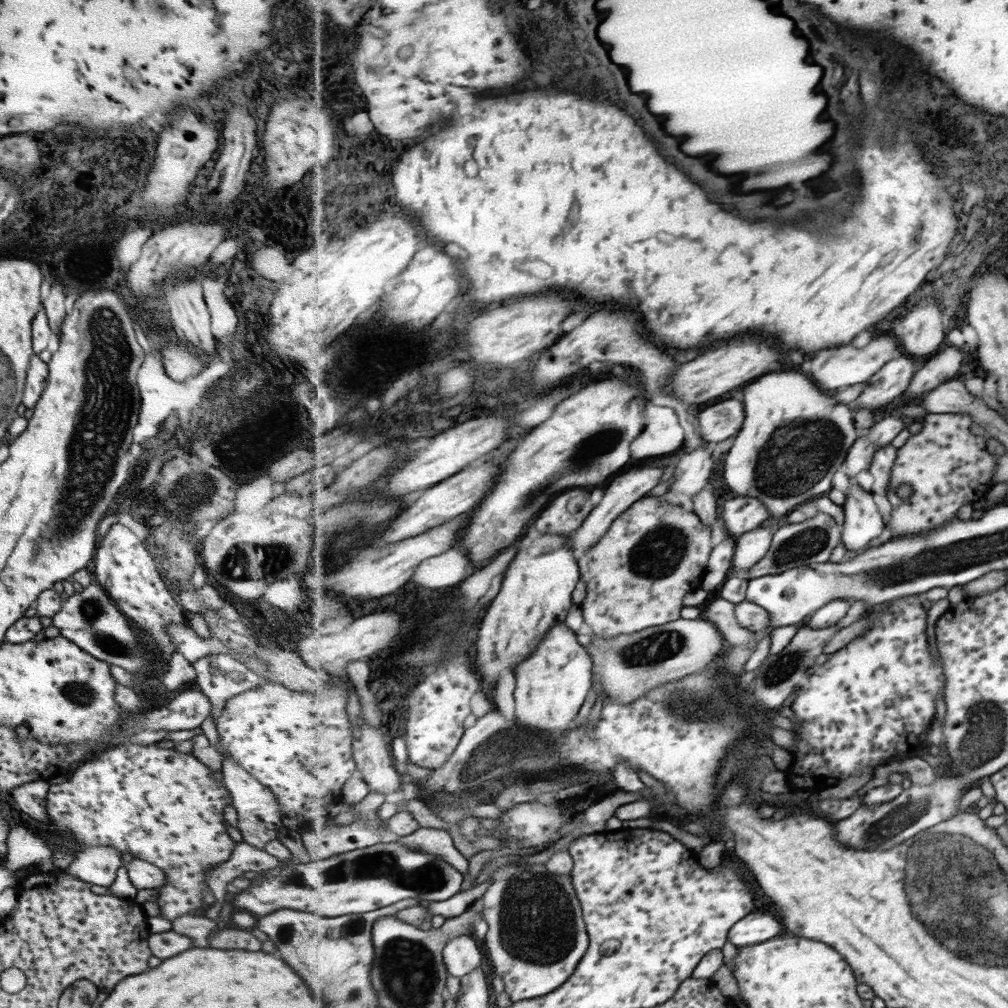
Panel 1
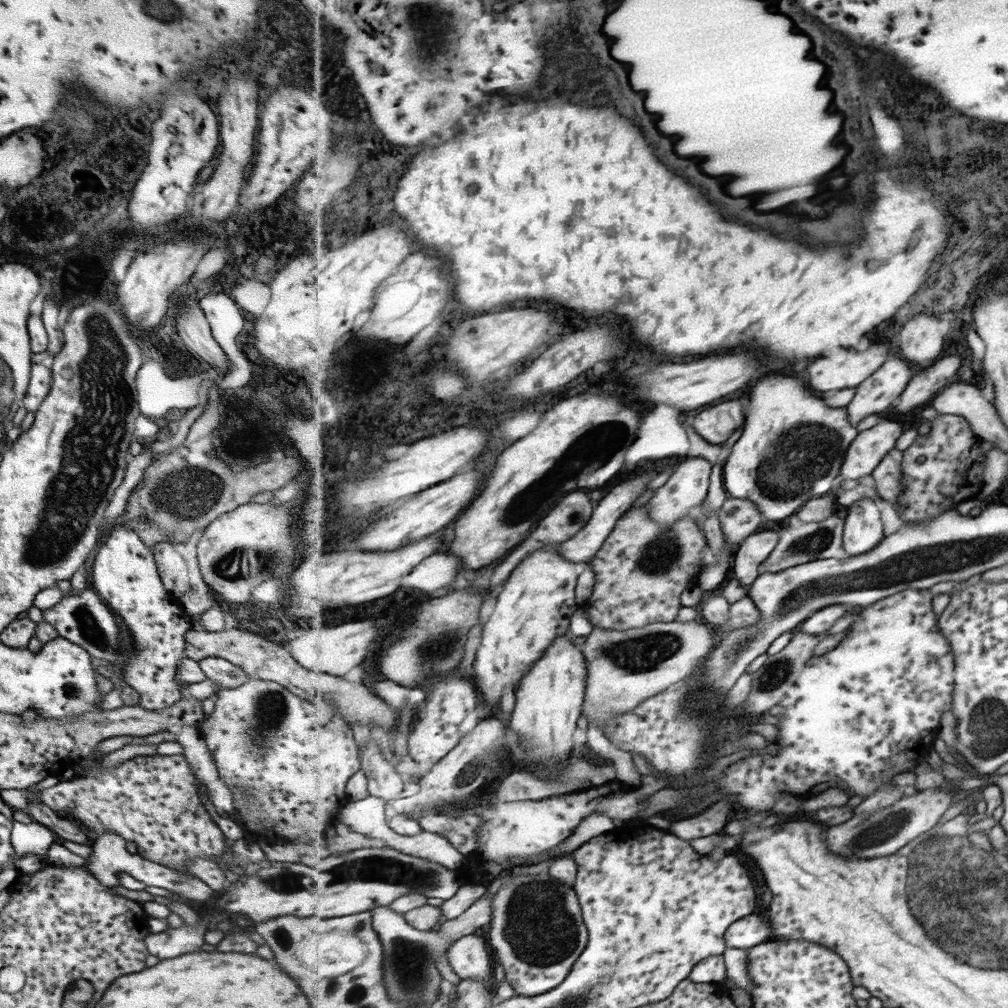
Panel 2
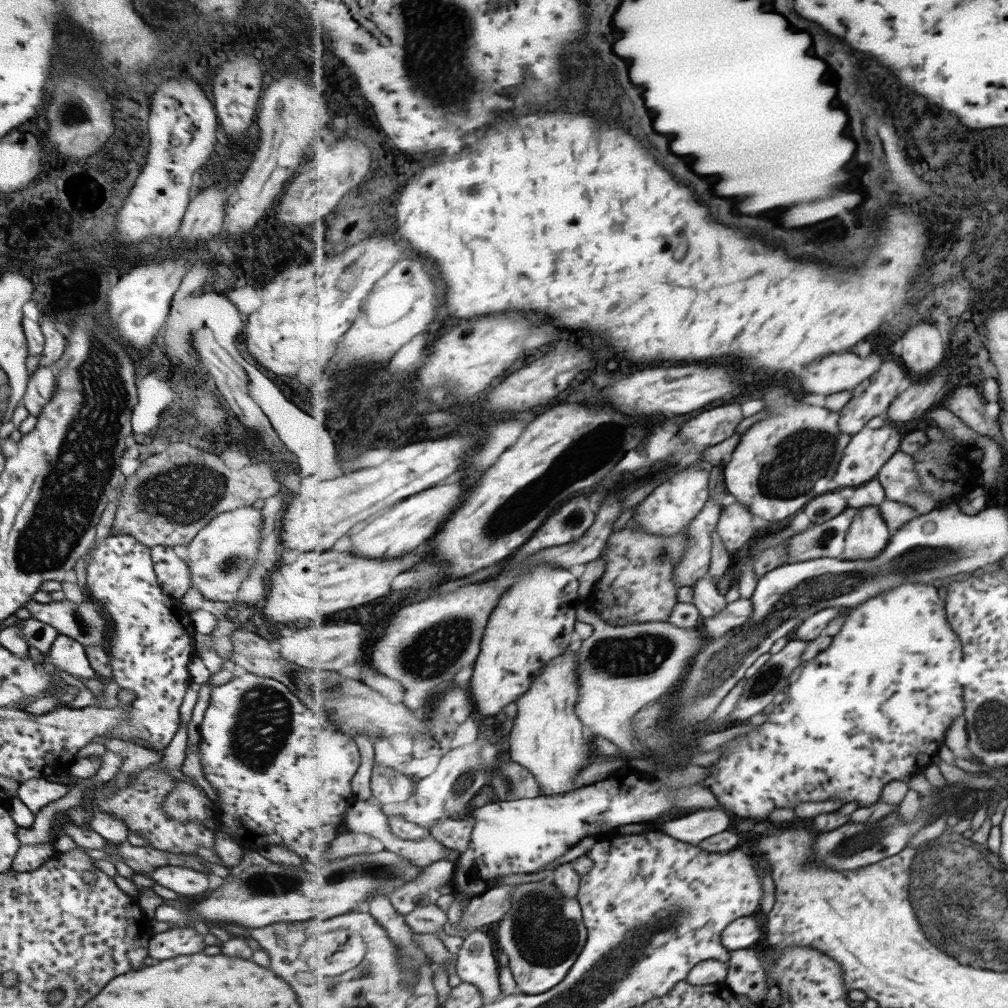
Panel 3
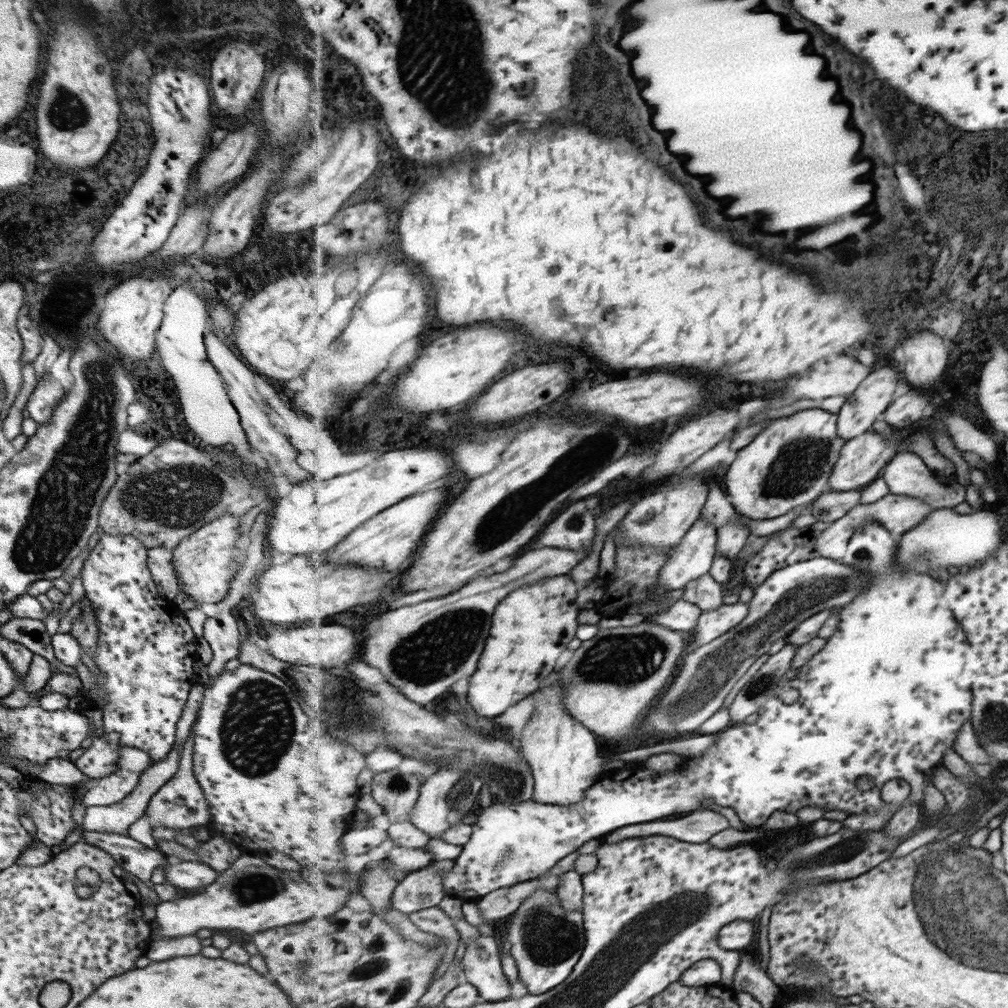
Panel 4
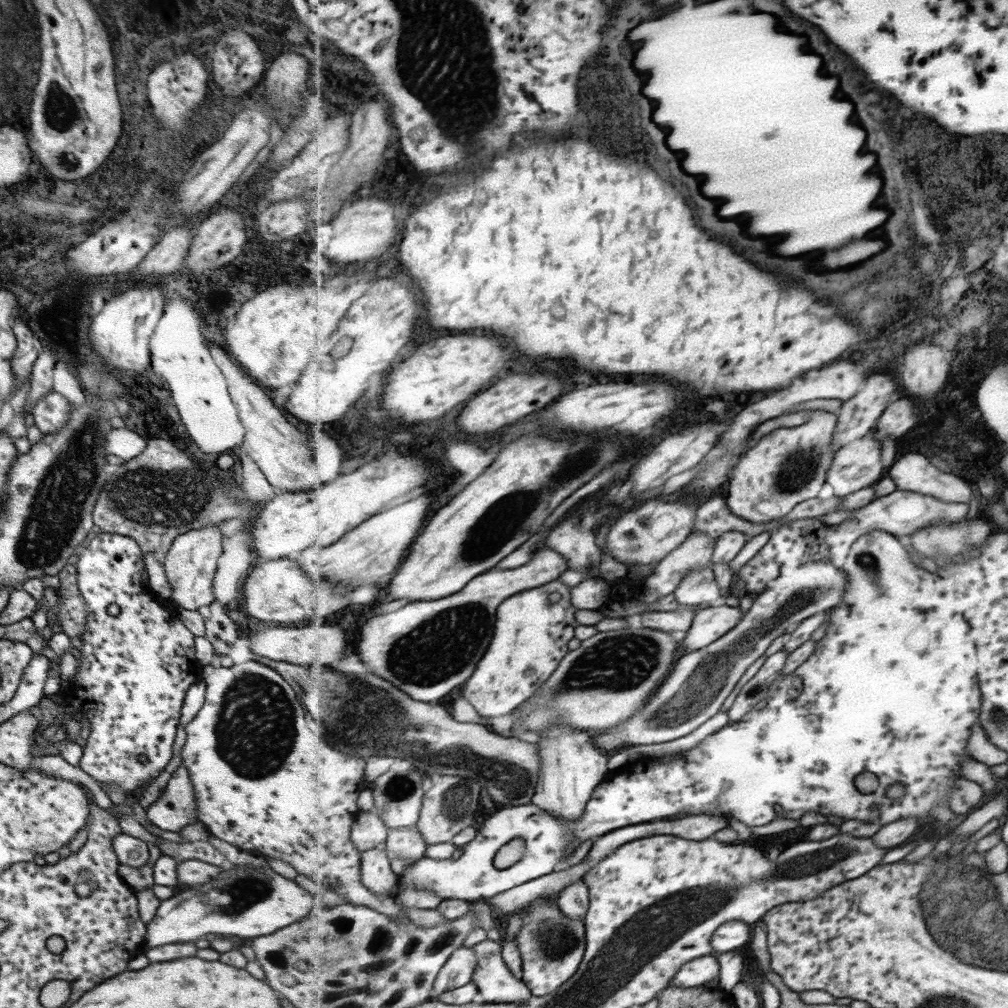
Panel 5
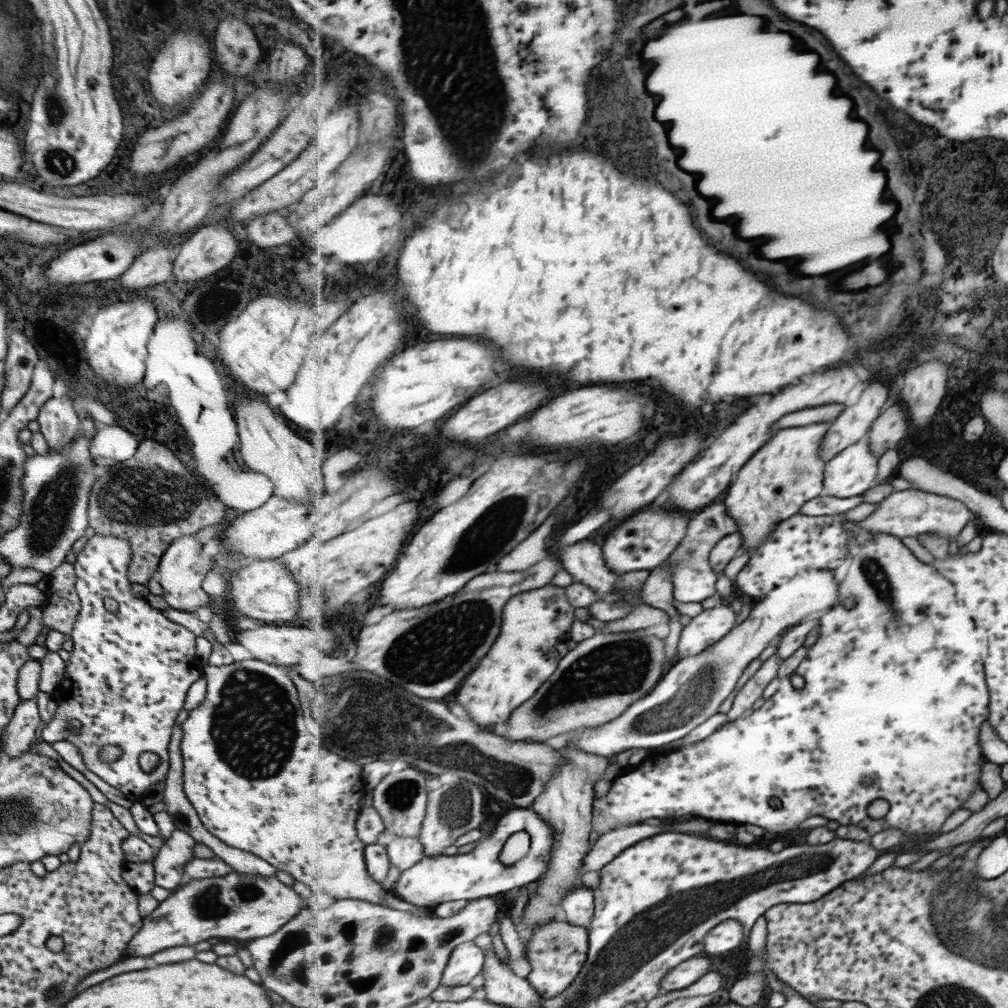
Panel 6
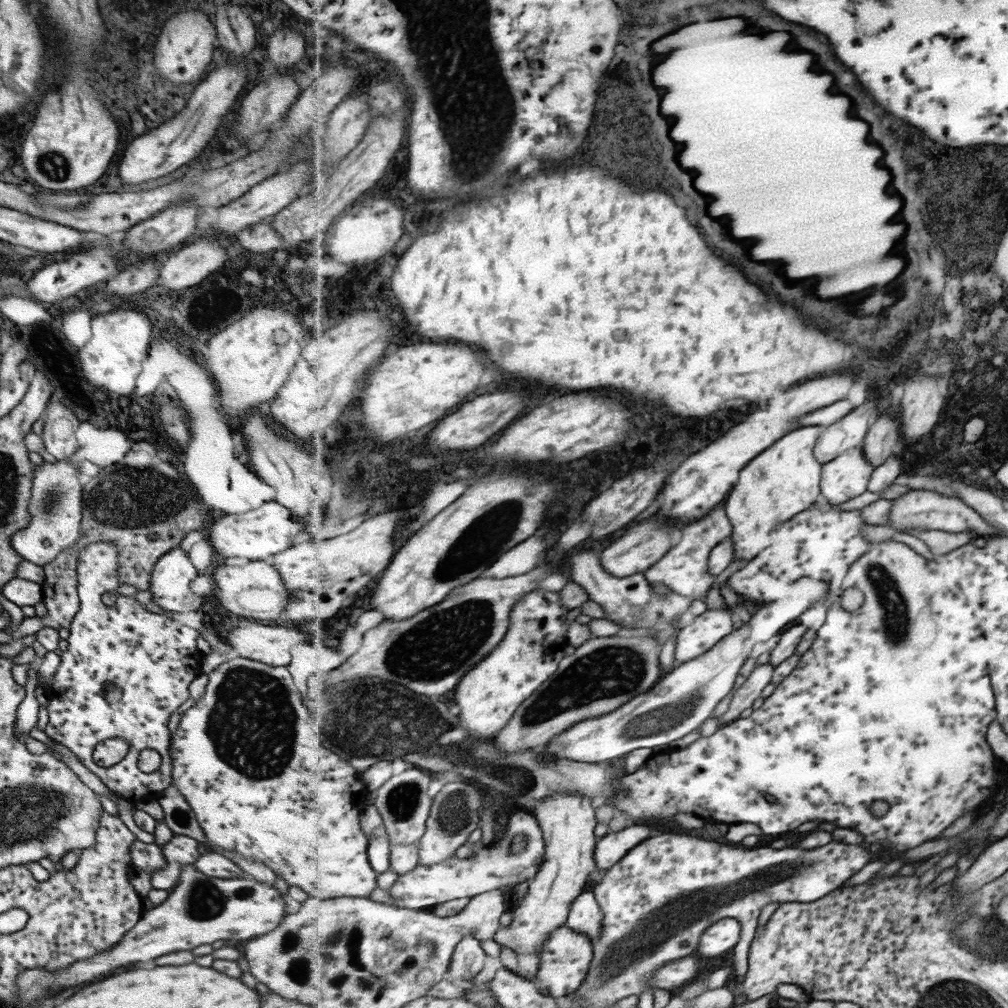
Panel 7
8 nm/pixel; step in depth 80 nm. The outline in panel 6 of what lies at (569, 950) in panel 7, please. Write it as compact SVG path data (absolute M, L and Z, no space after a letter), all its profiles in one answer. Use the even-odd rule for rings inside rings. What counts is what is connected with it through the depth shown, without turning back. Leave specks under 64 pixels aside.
M564 919L553 920L549 924L535 927L528 940L528 962L531 972L528 979L543 998L555 997L571 988L571 983L584 968L588 959L590 942L588 928L569 924Z

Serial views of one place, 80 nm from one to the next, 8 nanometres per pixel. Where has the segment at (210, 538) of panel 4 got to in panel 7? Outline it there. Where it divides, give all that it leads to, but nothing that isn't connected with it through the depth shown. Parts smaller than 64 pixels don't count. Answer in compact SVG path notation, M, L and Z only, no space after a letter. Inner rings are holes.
M179 545L166 551L152 566L152 571L150 572L148 591L151 593L151 600L159 608L171 613L196 611L201 606L202 596L191 593L190 582L198 574L199 572L189 562L187 553L181 550Z

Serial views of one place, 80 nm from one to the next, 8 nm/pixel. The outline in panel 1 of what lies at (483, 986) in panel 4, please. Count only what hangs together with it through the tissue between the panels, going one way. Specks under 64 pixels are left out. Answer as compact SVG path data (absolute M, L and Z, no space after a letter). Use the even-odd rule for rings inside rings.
M473 934L450 938L444 948L444 961L450 976L462 979L467 973L483 966L483 952L481 952L480 941Z

